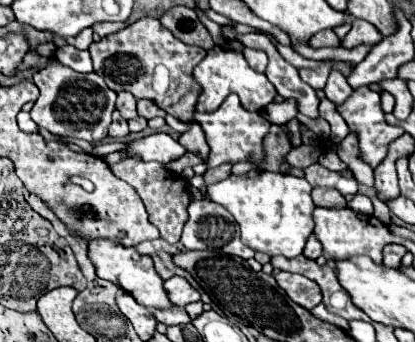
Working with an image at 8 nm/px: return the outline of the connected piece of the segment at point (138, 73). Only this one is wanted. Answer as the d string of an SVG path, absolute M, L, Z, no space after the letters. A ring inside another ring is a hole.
M153 17L137 19L125 29L107 35L101 41L93 41L89 47L89 53L93 59L93 71L101 75L107 87L113 89L115 93L129 91L137 99L143 99L143 97L153 99L167 113L183 121L191 119L197 95L201 91L201 87L193 81L193 67L205 57L205 49L179 41L169 29L165 29L159 23L159 19L153 19ZM159 63L163 63L169 69L169 77L171 77L171 83L165 95L157 95L151 87L151 75L155 65Z

